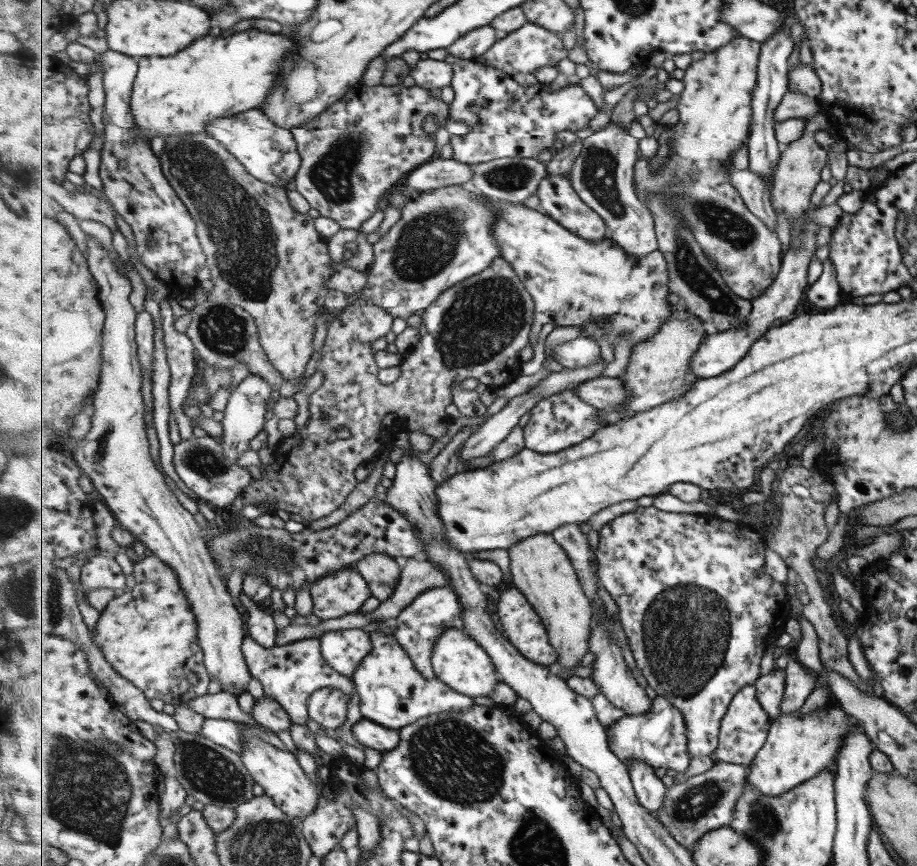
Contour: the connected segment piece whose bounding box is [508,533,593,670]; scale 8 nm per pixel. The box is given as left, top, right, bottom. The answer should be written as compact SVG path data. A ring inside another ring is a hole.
M539 533L509 547L512 583L533 605L548 628L559 662L554 670L572 669L591 650L592 603L583 591L571 557L551 533Z

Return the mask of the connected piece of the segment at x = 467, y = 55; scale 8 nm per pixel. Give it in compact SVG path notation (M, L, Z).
M483 26L459 38L447 52L457 59L475 59L485 54L498 40L497 31L493 26Z

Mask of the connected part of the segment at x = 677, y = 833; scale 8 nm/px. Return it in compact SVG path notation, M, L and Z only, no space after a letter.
M717 761L708 771L669 787L665 796L665 806L655 814L655 817L681 845L693 850L704 835L727 827L731 820L735 820L735 806L745 792L748 773L749 768L745 765Z

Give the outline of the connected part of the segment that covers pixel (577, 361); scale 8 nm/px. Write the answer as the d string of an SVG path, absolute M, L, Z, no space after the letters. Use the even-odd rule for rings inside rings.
M581 335L575 340L563 342L552 356L564 368L585 368L600 362L601 346L597 340Z

